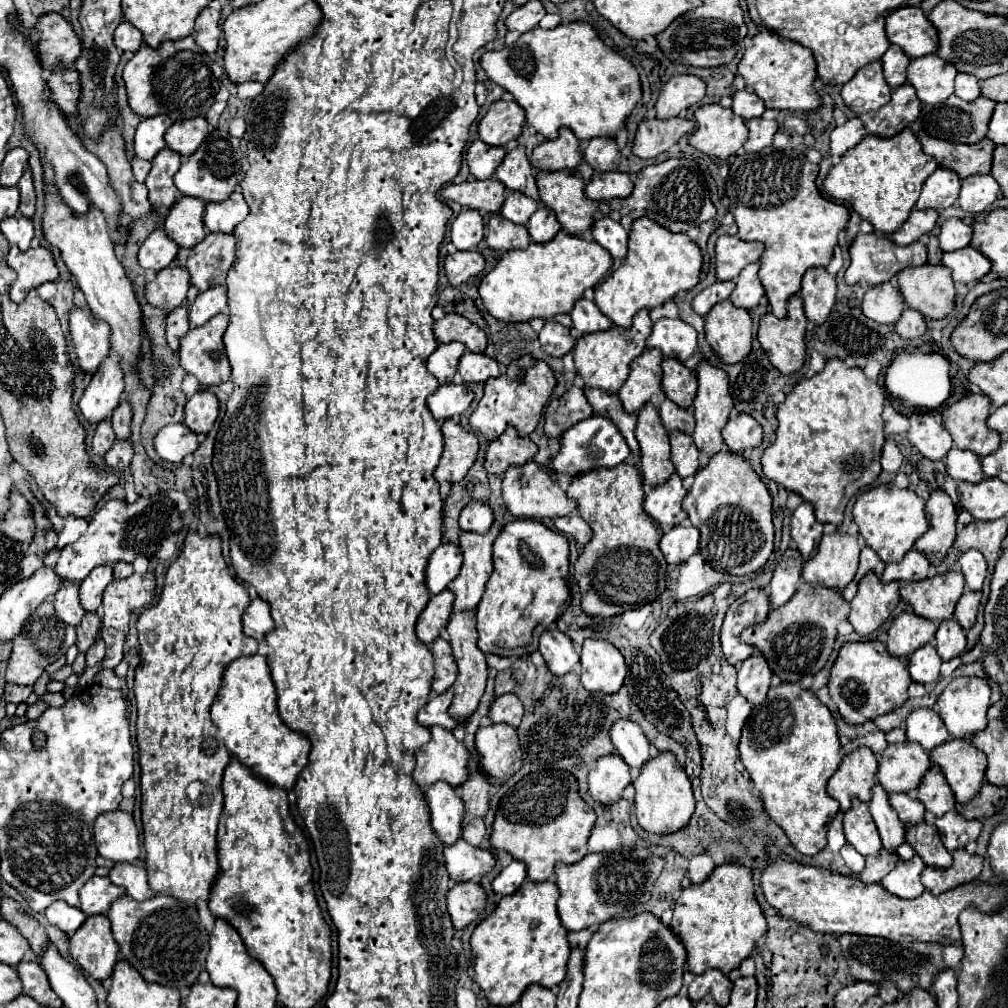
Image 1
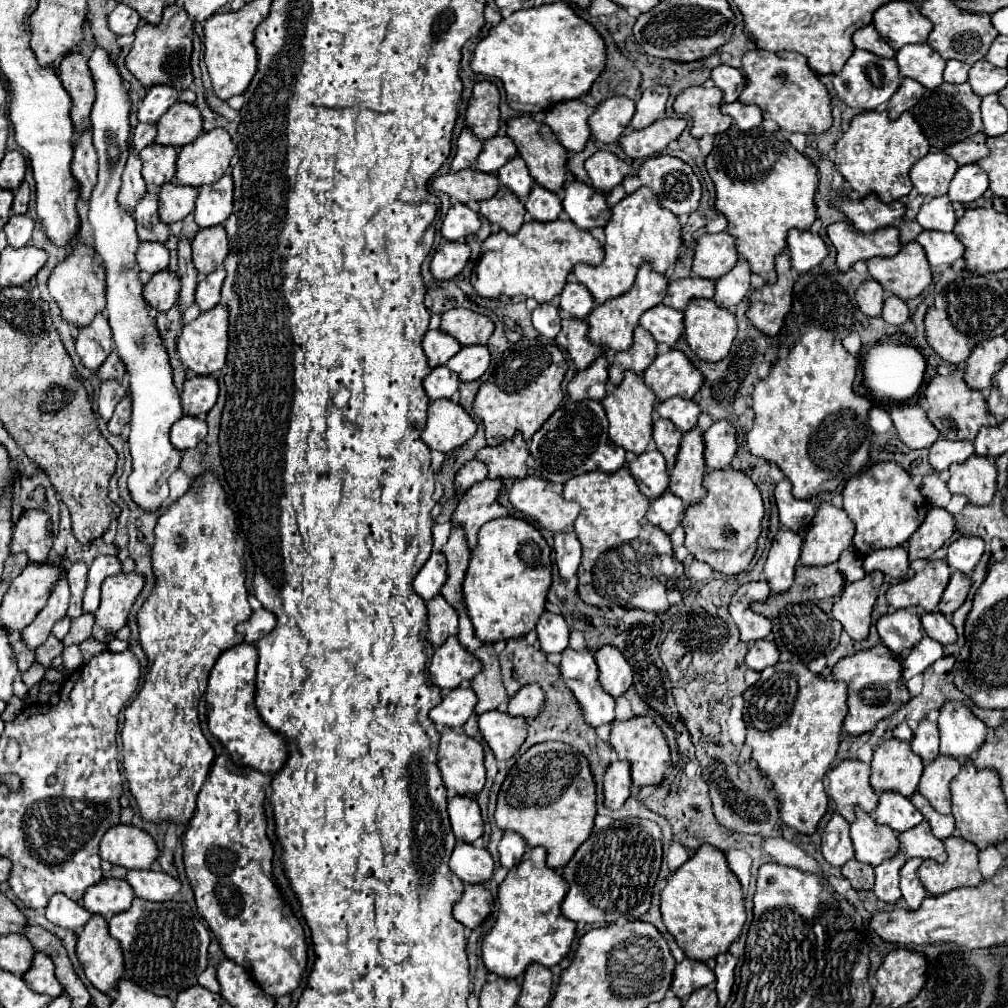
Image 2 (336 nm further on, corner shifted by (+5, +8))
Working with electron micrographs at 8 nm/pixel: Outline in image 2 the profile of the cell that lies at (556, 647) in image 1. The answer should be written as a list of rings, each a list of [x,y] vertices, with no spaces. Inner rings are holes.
[[[507,516],[491,520],[479,530],[479,542],[471,552],[463,582],[463,600],[481,642],[495,644],[499,640],[523,638],[537,624],[541,650],[563,652],[569,642],[569,624],[563,616],[545,610],[549,586],[551,548],[535,526],[521,518]]]

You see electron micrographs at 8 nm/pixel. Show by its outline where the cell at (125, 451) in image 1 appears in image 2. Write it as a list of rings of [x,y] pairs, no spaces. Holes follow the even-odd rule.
[[[125,396],[125,398],[119,400],[119,404],[117,404],[117,408],[115,408],[115,412],[113,412],[113,416],[107,424],[109,432],[111,434],[121,434],[123,428],[129,424],[129,418],[131,418],[131,398]]]

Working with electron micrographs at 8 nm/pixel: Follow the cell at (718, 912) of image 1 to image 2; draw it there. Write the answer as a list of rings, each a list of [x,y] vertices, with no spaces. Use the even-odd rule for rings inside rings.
[[[701,846],[695,856],[679,866],[679,870],[675,870],[667,878],[667,886],[661,892],[661,914],[667,932],[677,940],[677,944],[689,958],[707,962],[709,958],[715,958],[719,954],[715,958],[715,990],[719,996],[719,1004],[725,1006],[731,996],[737,964],[737,958],[727,950],[731,942],[739,938],[745,924],[745,902],[741,884],[729,870],[725,854],[715,846]]]

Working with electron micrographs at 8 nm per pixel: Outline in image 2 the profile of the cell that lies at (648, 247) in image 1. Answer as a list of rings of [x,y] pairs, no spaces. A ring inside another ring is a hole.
[[[639,188],[637,192],[625,196],[611,208],[611,222],[607,222],[605,226],[603,248],[605,260],[599,266],[577,264],[573,268],[577,282],[567,282],[561,292],[561,308],[567,310],[573,318],[585,318],[593,308],[593,300],[597,304],[603,304],[609,298],[625,294],[633,286],[635,274],[643,262],[651,264],[651,268],[661,274],[671,264],[675,264],[681,248],[681,226],[671,210],[659,206],[651,190]]]

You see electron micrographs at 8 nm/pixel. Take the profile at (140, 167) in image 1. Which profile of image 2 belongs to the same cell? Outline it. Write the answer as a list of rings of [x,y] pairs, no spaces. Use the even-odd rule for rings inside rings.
[[[139,122],[137,128],[133,130],[133,142],[137,150],[143,150],[145,146],[155,142],[155,134],[157,134],[157,126],[149,124],[149,122]]]

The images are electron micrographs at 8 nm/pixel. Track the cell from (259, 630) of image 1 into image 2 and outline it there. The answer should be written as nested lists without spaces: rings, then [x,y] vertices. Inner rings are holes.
[[[261,608],[261,610],[253,612],[249,620],[241,622],[241,624],[237,626],[237,632],[243,634],[245,642],[255,644],[257,640],[261,640],[261,638],[267,636],[269,632],[273,632],[275,626],[277,626],[277,618],[275,618],[275,614],[271,614],[269,610]]]

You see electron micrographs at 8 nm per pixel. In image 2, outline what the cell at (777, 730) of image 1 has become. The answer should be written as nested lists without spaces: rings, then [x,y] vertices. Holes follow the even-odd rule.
[[[771,638],[757,640],[749,646],[749,652],[745,656],[745,664],[757,672],[761,672],[761,678],[755,686],[747,688],[745,708],[743,708],[743,720],[747,726],[747,744],[753,748],[751,758],[757,762],[757,766],[769,776],[769,780],[775,784],[777,800],[781,804],[781,820],[791,826],[793,830],[801,834],[813,834],[819,820],[827,812],[827,794],[823,786],[823,778],[837,754],[837,746],[841,740],[841,726],[847,714],[847,686],[845,682],[825,680],[819,674],[813,674],[805,664],[801,662],[777,662],[779,650]]]

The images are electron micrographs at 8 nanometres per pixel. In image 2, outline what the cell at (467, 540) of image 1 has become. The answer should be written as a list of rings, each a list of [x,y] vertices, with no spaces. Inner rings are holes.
[[[483,480],[471,486],[459,500],[459,506],[453,512],[453,524],[463,524],[469,548],[475,548],[477,544],[477,532],[479,528],[495,518],[507,516],[507,508],[503,508],[497,502],[501,488],[501,480]]]

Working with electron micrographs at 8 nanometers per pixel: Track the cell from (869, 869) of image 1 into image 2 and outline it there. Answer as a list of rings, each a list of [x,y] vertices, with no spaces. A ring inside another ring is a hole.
[[[849,860],[845,866],[843,866],[843,876],[851,882],[851,886],[855,890],[871,890],[873,888],[873,882],[875,882],[875,874],[873,874],[873,868],[869,864],[863,864],[859,860]]]

